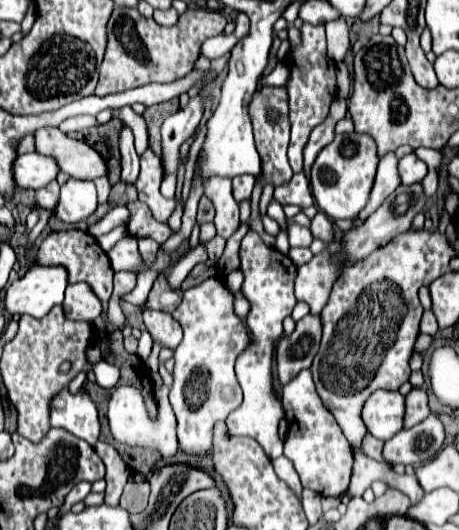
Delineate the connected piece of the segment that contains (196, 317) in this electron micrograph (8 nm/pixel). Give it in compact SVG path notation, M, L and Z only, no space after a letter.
M210 278L184 292L182 304L172 316L184 328L184 338L174 350L174 382L170 404L178 420L180 448L196 458L204 458L212 448L212 428L218 420L242 404L242 388L234 374L236 356L250 342L246 324L232 310L234 296L226 290L222 278Z

